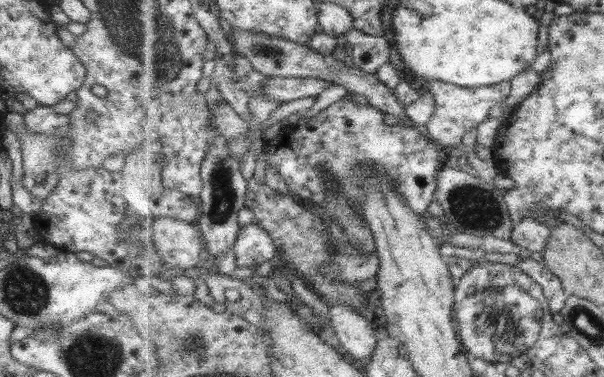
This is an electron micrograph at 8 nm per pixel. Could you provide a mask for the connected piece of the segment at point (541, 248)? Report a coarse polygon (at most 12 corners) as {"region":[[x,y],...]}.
{"region":[[524,216],[508,240],[544,253],[551,229]]}

